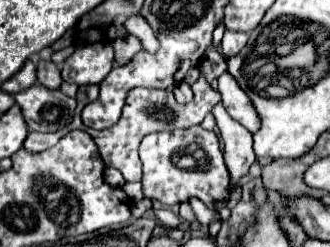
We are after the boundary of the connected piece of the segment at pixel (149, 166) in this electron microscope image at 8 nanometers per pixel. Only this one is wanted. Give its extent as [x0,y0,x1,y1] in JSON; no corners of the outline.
[140,126,230,210]

